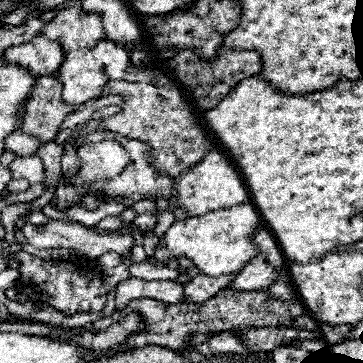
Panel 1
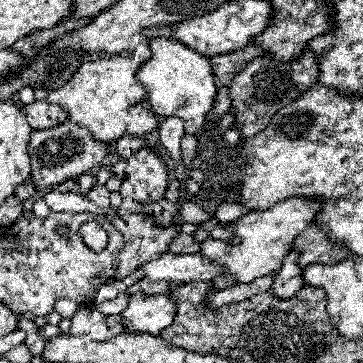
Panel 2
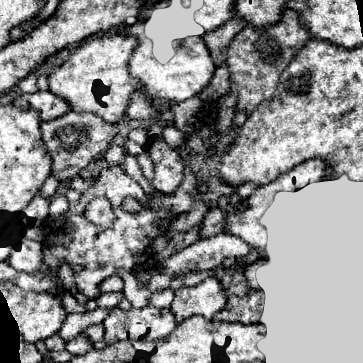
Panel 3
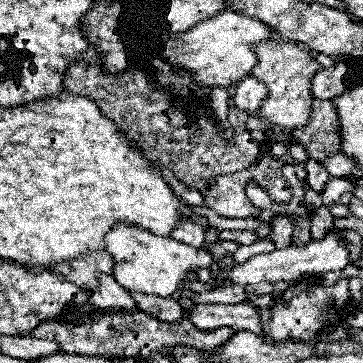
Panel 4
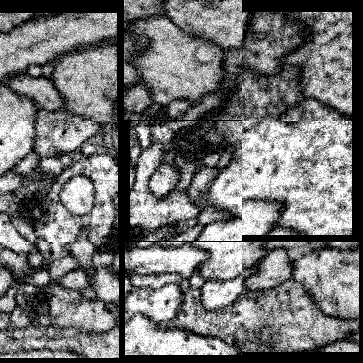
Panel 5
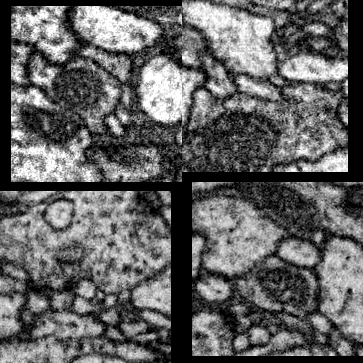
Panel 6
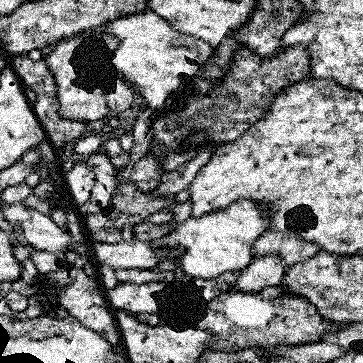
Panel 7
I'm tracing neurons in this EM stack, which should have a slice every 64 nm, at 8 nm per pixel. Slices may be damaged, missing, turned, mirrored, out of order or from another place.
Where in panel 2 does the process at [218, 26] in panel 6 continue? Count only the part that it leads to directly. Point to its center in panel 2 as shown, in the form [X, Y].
[262, 238]

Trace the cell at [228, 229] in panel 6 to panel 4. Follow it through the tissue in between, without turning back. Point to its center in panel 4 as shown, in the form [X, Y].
[285, 68]

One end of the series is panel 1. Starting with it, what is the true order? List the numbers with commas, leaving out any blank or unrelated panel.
1, 4, 7, 5, 3, 2, 6

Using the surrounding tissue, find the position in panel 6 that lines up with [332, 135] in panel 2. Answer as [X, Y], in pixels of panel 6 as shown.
[24, 140]

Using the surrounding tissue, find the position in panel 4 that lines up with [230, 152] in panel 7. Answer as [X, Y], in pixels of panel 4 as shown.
[130, 165]

